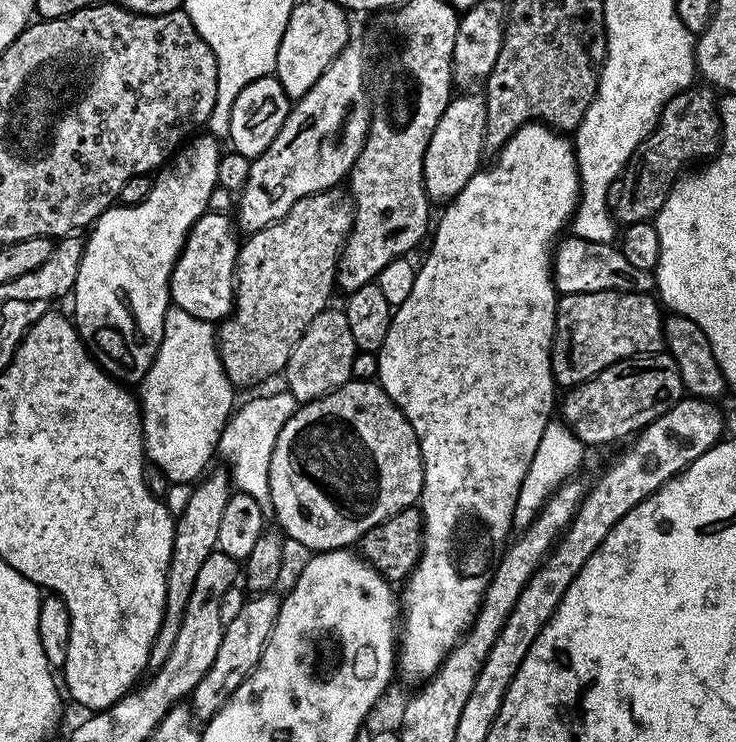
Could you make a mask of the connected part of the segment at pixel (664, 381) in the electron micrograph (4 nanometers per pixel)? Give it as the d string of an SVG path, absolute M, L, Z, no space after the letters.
M661 350L614 362L592 380L567 389L559 401L558 412L559 415L560 412L564 415L561 416L563 423L567 424L568 429L586 446L612 444L615 440L627 441L633 434L641 432L650 422L666 414L666 410L670 410L672 404L685 399L685 396L682 374L678 374L678 362L674 362L674 358L666 350Z

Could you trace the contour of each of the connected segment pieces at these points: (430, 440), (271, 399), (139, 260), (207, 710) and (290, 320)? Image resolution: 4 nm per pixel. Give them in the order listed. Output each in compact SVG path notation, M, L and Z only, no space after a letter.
M529 122L523 124L506 143L501 146L500 151L495 153L492 165L485 167L483 170L474 174L474 178L470 178L470 182L466 182L466 186L462 186L462 190L454 199L446 205L444 212L440 216L440 221L435 221L434 231L430 236L430 244L432 240L432 253L424 260L424 265L416 268L416 277L414 278L414 290L410 290L410 298L406 298L406 302L395 305L392 321L390 322L390 334L386 334L386 342L382 342L378 353L380 361L378 362L378 370L380 375L378 383L383 388L386 395L391 398L394 403L400 407L402 414L410 422L410 426L414 430L414 434L420 443L420 453L422 454L422 462L424 463L424 485L420 491L420 499L418 507L420 513L424 515L424 549L420 555L420 561L416 563L416 569L408 575L408 579L403 581L404 596L402 592L402 627L398 632L398 668L408 680L416 680L415 682L427 682L431 676L442 666L442 662L450 654L450 650L457 644L460 637L468 631L468 628L474 622L476 612L480 608L480 600L484 596L484 592L488 589L488 581L492 575L493 568L496 567L498 557L503 553L506 545L509 543L510 535L513 531L512 515L514 514L514 506L518 502L518 490L522 490L522 478L526 478L526 470L530 470L530 462L534 462L534 450L538 450L538 442L542 442L542 430L546 430L546 426L553 423L554 409L558 404L558 385L552 379L552 335L556 329L556 302L558 293L556 285L552 283L552 266L554 263L554 245L561 239L562 233L569 227L570 221L576 212L577 204L580 201L580 180L579 168L576 165L576 149L573 148L573 141L567 135L561 134L557 129L548 127L547 124L539 122Z
M280 390L274 394L258 396L240 405L228 417L228 425L220 435L219 451L225 452L232 459L230 479L235 491L244 492L254 498L262 507L262 514L266 520L273 517L273 500L269 494L270 460L273 458L274 443L282 427L293 416L298 402L287 390Z
M211 134L203 135L197 135L191 142L185 143L155 173L152 189L145 200L108 208L91 225L84 240L77 282L70 293L72 308L76 311L76 330L92 353L93 360L112 379L128 386L136 386L143 381L160 349L160 343L164 341L164 319L170 307L168 279L172 277L176 260L188 240L189 230L203 212L209 211L210 194L217 186L221 141Z
M275 591L252 594L245 599L242 610L229 624L223 625L222 642L218 642L218 654L214 654L214 662L210 662L210 670L202 674L202 682L194 686L190 697L192 715L197 721L207 722L212 719L222 706L226 706L228 699L242 686L242 682L258 666L264 653L266 642L278 622L281 597Z
M343 187L328 188L294 202L282 219L251 233L241 243L236 259L236 299L232 314L219 321L216 328L216 352L229 382L237 389L260 384L271 376L279 377L306 326L318 318L321 310L329 307L331 300L328 299L336 288L336 264L352 229L355 213L352 197Z

